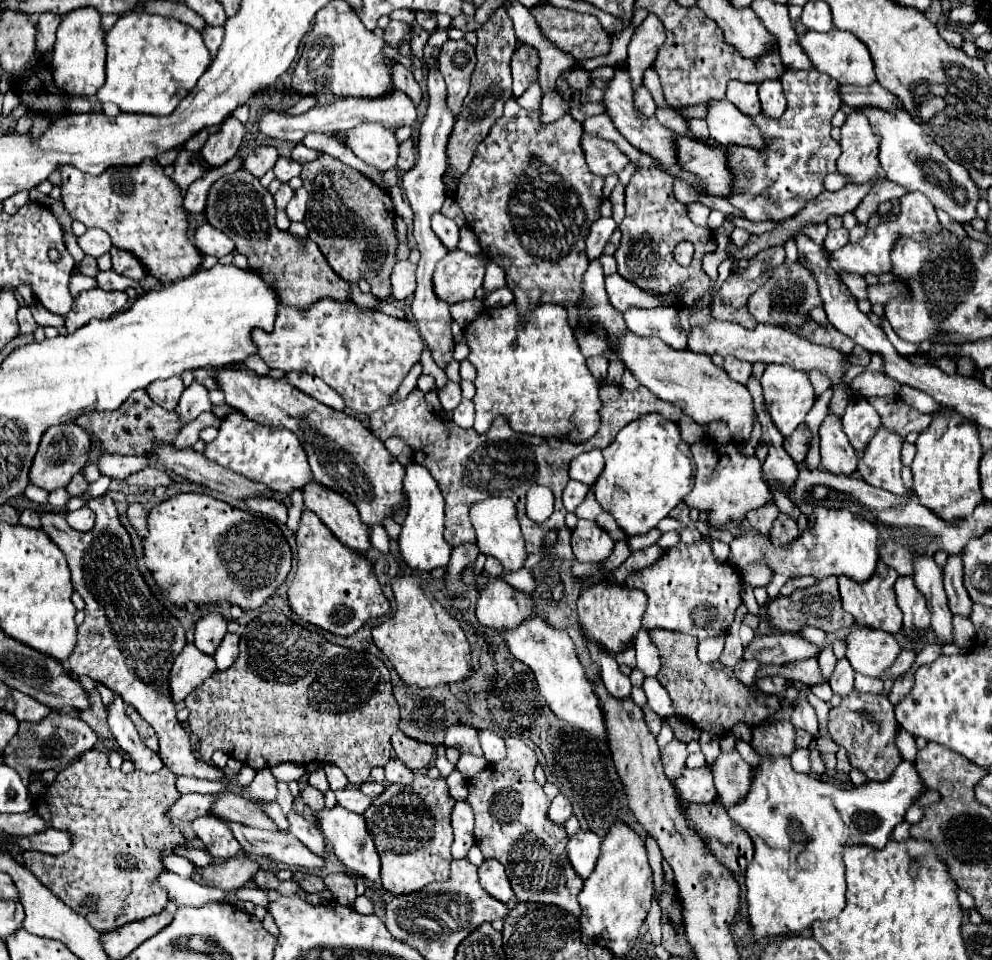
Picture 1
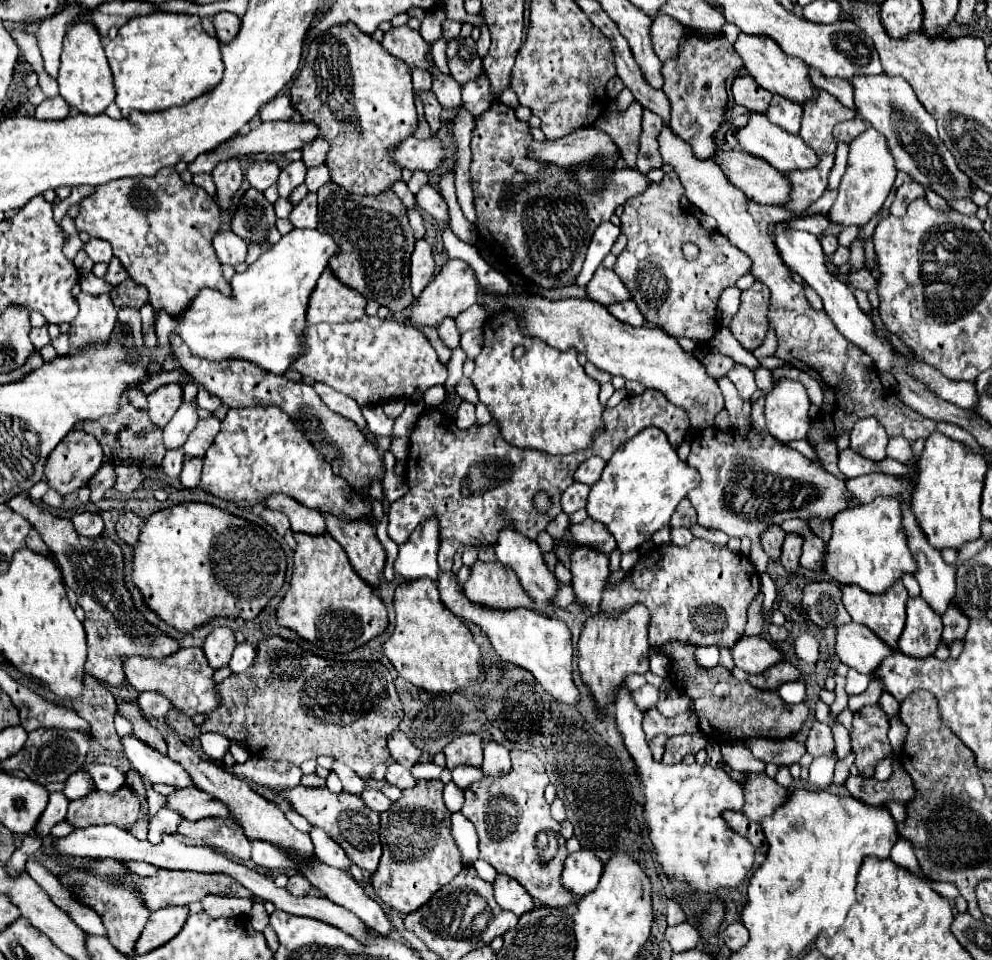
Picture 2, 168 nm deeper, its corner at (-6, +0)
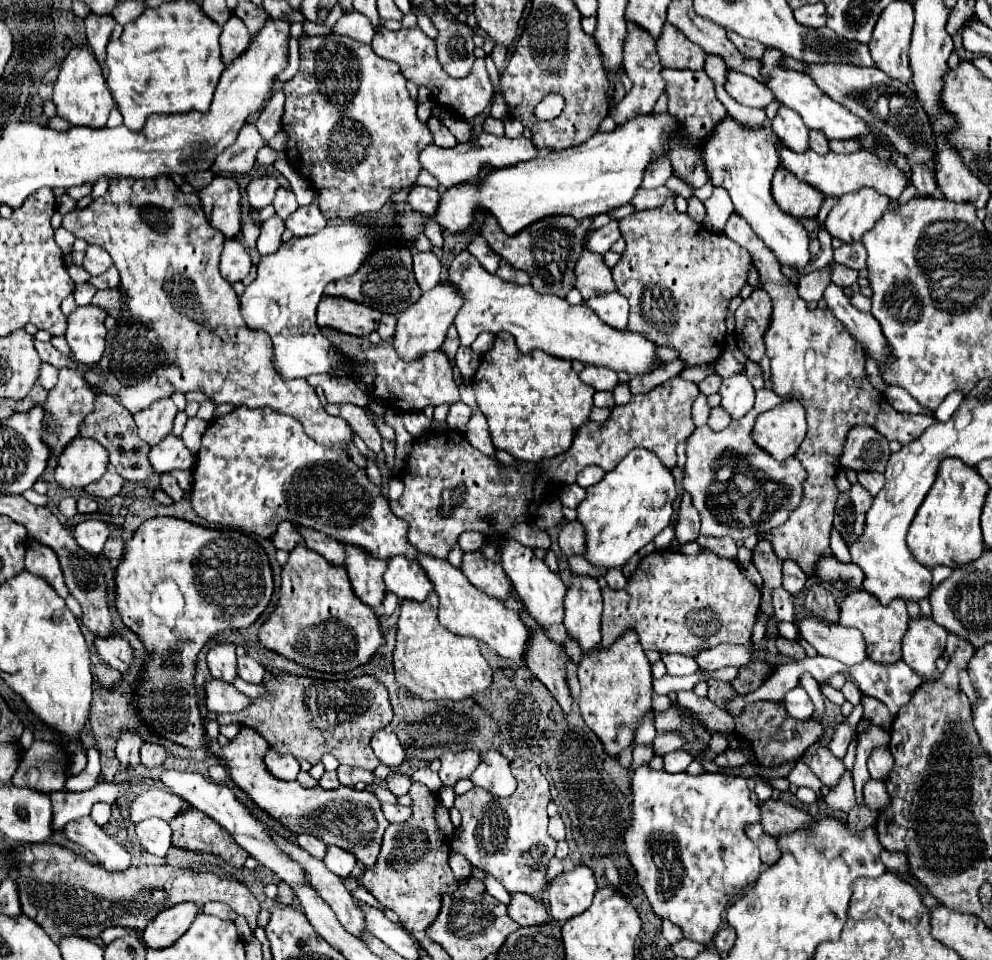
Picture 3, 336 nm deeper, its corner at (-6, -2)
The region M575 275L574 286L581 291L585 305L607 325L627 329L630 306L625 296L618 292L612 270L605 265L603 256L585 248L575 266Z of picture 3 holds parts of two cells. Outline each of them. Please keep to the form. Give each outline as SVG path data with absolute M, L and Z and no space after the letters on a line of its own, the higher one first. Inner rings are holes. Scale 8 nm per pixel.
M583 250L577 266L575 266L574 286L581 291L584 301L598 295L618 292L615 281L612 279L612 270L605 265L603 256Z
M614 292L606 295L598 295L595 298L584 301L585 305L591 307L607 325L615 329L627 329L630 306L622 293Z

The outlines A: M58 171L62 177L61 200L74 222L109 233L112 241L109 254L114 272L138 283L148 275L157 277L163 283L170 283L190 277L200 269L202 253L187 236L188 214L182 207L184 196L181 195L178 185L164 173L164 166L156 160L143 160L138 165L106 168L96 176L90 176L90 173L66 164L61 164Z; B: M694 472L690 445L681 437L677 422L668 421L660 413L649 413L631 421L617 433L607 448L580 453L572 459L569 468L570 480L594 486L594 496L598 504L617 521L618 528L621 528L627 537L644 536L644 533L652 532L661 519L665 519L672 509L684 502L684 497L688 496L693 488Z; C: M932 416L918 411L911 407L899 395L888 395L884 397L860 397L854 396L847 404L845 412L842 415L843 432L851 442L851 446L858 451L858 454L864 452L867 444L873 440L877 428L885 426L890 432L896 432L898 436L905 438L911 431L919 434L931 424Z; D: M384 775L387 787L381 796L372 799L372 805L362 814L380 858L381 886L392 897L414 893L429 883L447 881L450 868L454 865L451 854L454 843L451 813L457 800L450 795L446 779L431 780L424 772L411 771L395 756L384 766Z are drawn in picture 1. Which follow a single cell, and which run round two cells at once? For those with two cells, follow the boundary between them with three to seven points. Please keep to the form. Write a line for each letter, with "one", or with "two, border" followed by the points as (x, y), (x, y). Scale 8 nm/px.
A: two, border (112, 246), (129, 251), (144, 266), (148, 274)
B: two, border (602, 450), (604, 468), (593, 483), (594, 485)
C: two, border (868, 398), (867, 400), (879, 415), (882, 425)
D: two, border (414, 772), (412, 780), (407, 784), (393, 782), (388, 784)

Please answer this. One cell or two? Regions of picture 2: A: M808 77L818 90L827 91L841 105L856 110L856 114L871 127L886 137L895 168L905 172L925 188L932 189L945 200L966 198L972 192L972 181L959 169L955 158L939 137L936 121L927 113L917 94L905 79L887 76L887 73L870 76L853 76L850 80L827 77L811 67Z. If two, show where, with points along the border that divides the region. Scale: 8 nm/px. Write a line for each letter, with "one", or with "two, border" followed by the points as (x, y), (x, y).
A: two, border (848, 80), (853, 90), (855, 109)

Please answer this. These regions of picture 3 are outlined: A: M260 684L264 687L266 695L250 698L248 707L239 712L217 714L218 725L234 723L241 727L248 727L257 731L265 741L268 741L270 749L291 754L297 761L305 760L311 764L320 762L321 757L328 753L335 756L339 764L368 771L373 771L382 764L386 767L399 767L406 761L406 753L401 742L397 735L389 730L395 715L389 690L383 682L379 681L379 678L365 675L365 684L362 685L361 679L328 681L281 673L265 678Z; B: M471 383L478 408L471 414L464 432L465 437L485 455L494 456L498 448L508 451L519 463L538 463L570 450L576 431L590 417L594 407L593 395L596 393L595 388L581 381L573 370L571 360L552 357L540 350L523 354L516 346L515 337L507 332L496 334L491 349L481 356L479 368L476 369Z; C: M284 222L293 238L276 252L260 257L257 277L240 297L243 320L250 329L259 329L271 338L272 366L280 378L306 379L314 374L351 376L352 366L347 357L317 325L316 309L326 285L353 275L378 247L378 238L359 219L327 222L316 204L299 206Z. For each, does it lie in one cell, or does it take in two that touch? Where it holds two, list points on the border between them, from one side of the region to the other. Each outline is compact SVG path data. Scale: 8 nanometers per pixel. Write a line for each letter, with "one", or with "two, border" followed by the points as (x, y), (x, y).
A: two, border (388, 728), (385, 727), (377, 730), (370, 737), (370, 747), (382, 763)
B: two, border (478, 407), (486, 418), (491, 442), (496, 447)
C: two, border (328, 222), (314, 234), (293, 236)

